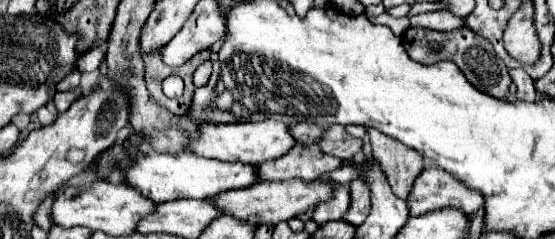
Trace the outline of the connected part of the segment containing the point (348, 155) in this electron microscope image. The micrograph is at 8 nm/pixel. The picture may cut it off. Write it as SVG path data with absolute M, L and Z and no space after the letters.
M336 125L324 131L324 139L320 139L318 143L322 147L322 151L326 151L328 155L340 157L344 161L352 159L356 153L362 151L362 139L354 139L346 133L344 127Z

